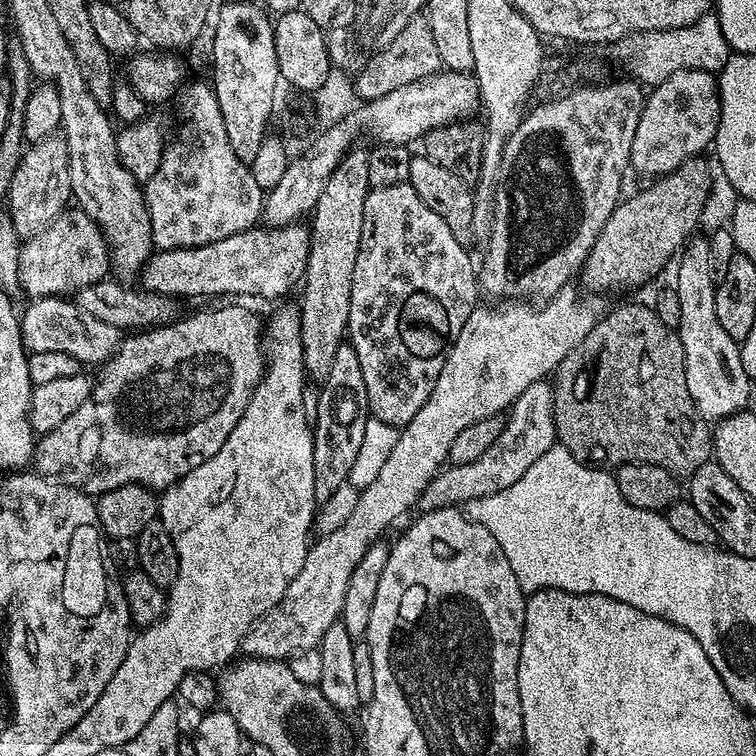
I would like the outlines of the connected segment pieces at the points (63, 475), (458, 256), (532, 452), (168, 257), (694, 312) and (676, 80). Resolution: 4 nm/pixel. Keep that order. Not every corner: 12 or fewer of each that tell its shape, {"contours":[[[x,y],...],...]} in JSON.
{"contours":[[[240,302],[121,339],[34,444],[79,492],[163,490],[266,367]],[[411,184],[369,191],[346,336],[368,411],[426,406],[478,268]],[[547,379],[518,394],[478,462],[437,472],[421,513],[514,486],[557,443]],[[304,222],[157,251],[139,287],[276,300],[304,278]],[[708,240],[679,253],[686,386],[705,420],[749,407],[740,344],[714,310]],[[678,70],[647,93],[631,171],[659,178],[715,141],[720,89]]]}

